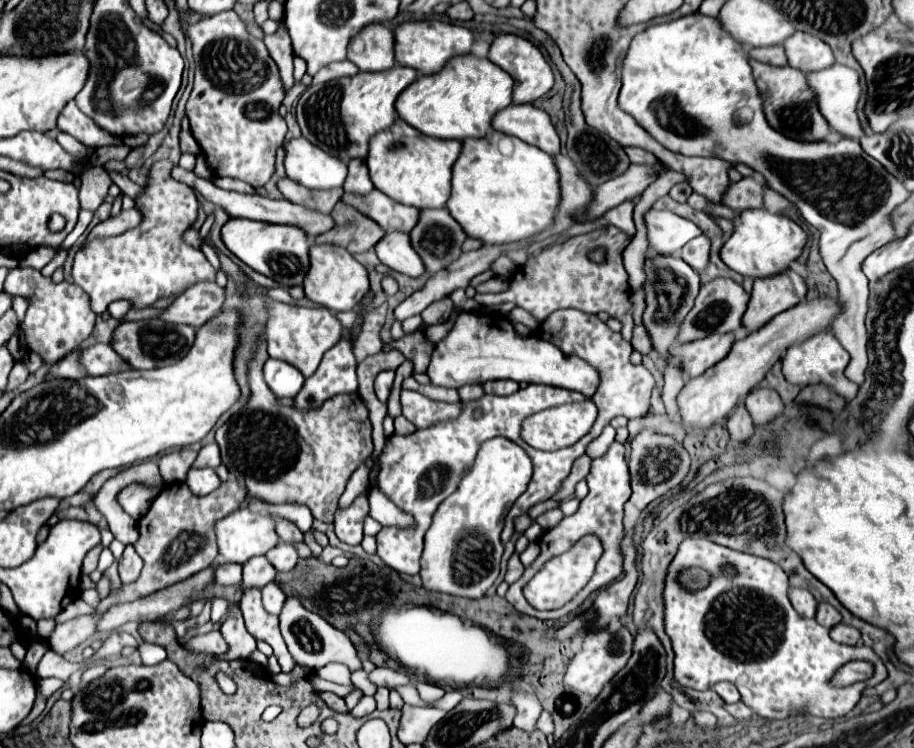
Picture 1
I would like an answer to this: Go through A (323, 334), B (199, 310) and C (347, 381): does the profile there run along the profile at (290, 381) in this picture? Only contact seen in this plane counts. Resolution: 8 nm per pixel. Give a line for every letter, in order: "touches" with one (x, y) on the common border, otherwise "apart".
A: touches (289, 364)
B: apart
C: touches (300, 388)

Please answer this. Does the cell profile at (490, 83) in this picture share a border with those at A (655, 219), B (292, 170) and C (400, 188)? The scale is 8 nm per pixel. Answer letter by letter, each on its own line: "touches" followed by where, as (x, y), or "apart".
A: apart
B: apart
C: touches (427, 134)

